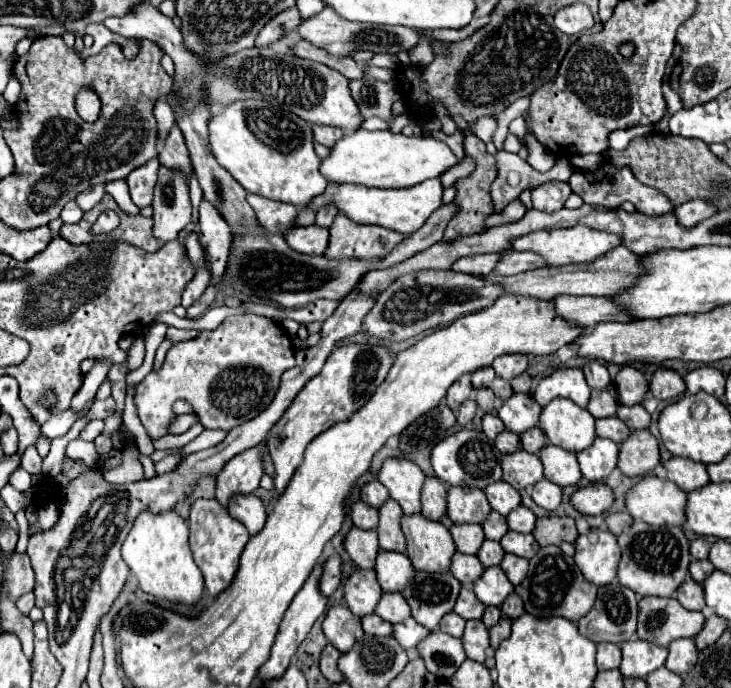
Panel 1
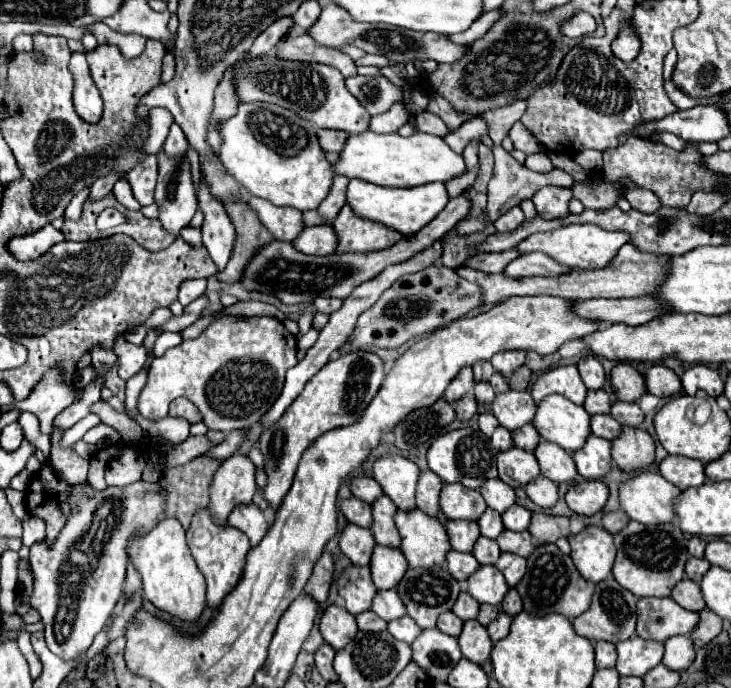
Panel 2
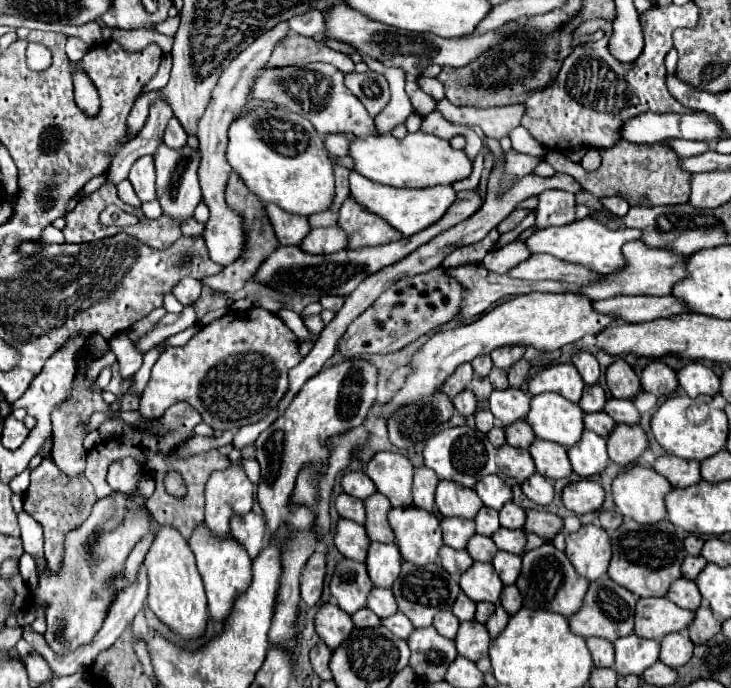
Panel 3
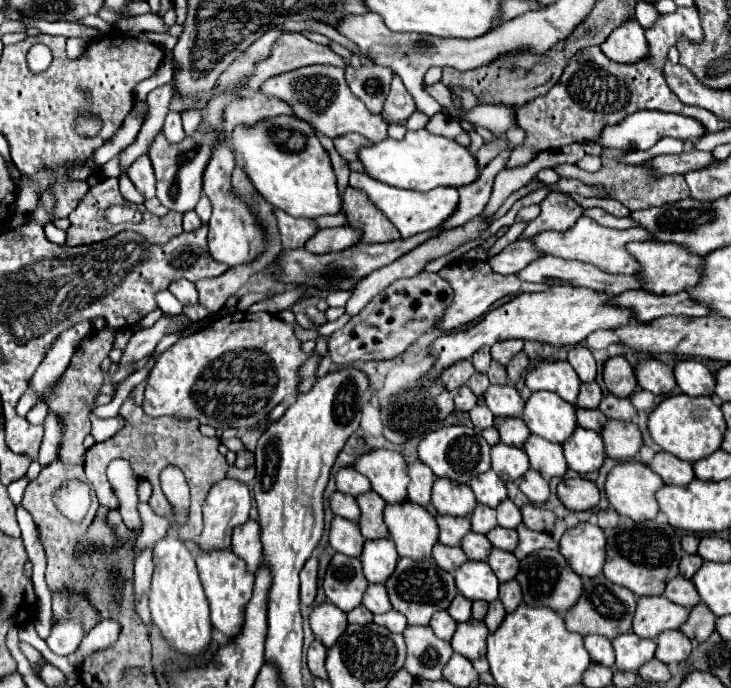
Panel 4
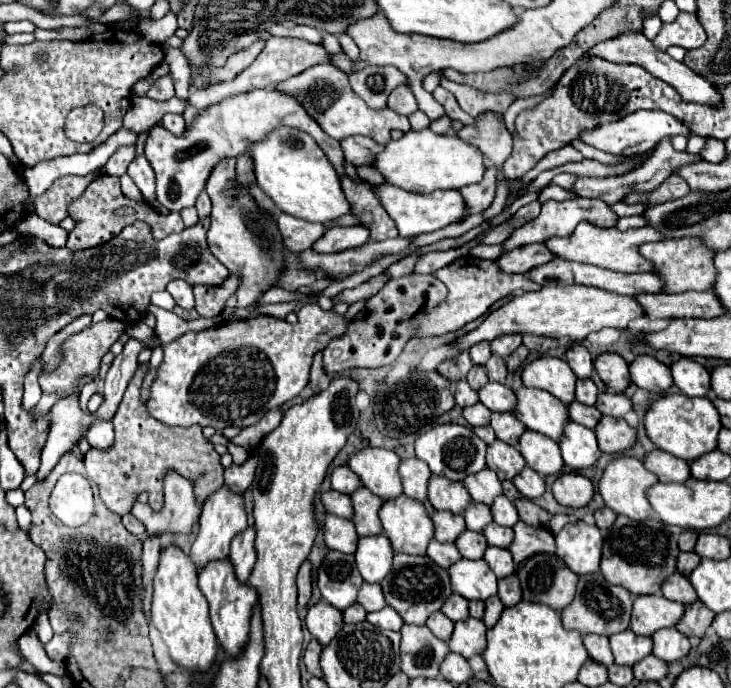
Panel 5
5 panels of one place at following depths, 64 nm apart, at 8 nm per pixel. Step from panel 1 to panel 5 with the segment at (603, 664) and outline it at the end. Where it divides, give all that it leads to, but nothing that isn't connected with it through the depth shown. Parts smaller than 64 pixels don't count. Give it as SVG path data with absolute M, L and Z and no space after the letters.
M586 634L584 636L584 646L588 650L588 656L604 666L610 666L614 664L614 656L612 656L612 650L610 650L610 644L608 644L608 638L606 636L600 636L600 634Z

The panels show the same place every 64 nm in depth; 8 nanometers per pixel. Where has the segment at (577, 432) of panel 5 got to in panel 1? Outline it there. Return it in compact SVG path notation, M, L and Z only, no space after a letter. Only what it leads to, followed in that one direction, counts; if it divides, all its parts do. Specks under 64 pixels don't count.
M598 438L596 442L592 442L592 446L578 452L576 456L582 476L590 482L602 482L616 468L618 446L612 440Z

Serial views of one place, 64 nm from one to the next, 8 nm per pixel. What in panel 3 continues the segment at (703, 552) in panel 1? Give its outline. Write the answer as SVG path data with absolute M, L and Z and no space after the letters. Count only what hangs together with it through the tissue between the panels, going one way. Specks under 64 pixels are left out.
M690 534L690 536L684 540L684 548L686 548L686 552L692 554L692 556L698 556L698 554L700 554L702 544L704 544L704 540L702 540L700 536L694 536L694 534Z

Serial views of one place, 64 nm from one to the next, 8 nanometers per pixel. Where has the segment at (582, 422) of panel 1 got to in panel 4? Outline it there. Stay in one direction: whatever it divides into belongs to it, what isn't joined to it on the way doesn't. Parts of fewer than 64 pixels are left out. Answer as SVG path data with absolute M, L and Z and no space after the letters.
M532 392L524 402L522 420L532 434L562 444L576 428L576 410L554 392Z

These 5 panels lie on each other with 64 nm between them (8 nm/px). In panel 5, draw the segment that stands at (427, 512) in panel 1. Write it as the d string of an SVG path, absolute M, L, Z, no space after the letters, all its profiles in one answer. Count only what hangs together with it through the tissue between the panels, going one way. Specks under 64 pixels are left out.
M402 458L398 472L400 472L404 494L418 502L426 500L428 478L432 476L430 468L420 458Z

